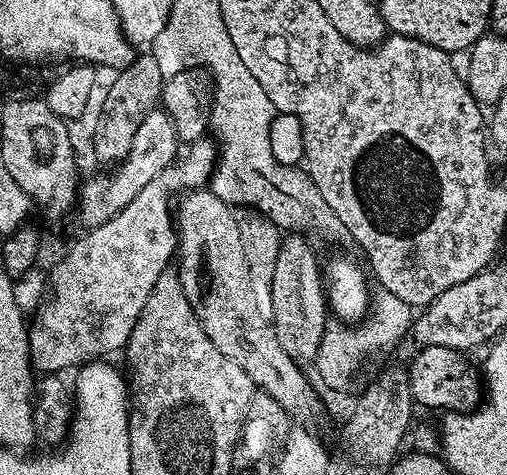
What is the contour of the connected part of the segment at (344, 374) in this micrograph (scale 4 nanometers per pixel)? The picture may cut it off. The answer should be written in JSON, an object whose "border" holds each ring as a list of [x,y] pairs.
{"border":[[[386,291],[374,294],[366,317],[358,322],[356,329],[350,329],[350,324],[339,319],[327,322],[323,338],[320,341],[319,353],[313,360],[313,367],[319,372],[319,377],[331,389],[343,389],[355,377],[355,372],[363,365],[363,360],[378,349],[387,349],[398,337],[405,338],[412,328],[413,313],[408,306],[397,299],[397,295]]]}

